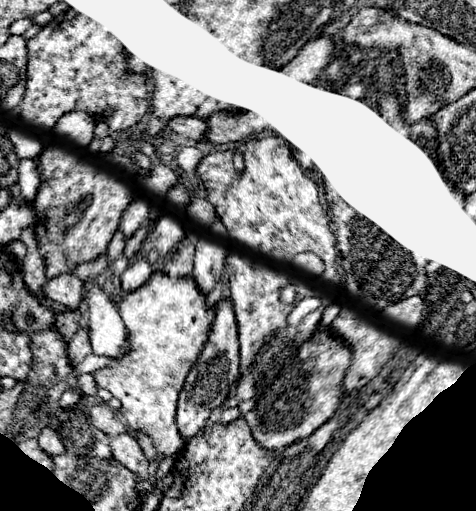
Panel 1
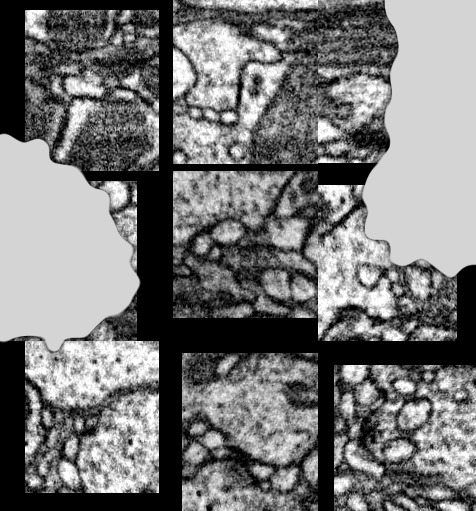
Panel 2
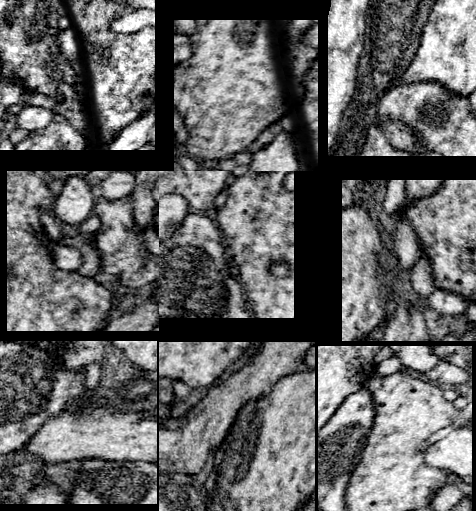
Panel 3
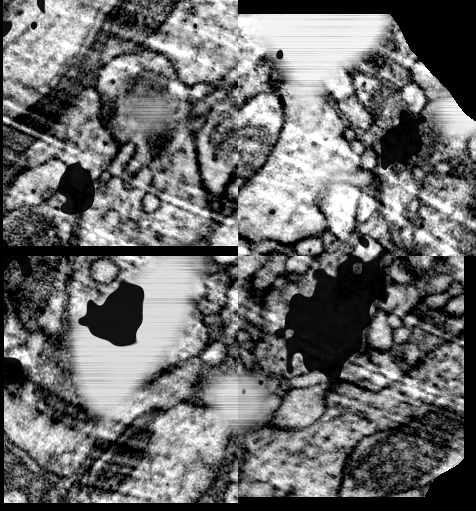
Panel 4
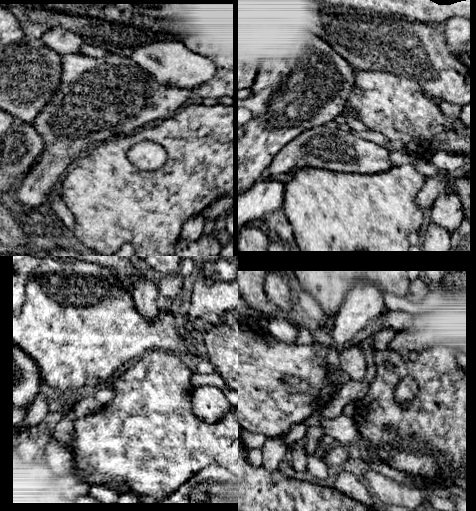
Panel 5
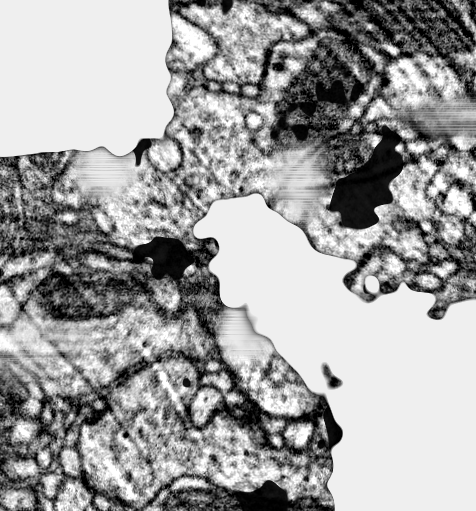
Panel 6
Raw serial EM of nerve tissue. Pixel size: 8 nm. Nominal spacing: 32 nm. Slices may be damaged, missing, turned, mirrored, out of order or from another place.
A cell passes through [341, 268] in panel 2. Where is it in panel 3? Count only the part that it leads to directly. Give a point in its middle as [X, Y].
[391, 481]

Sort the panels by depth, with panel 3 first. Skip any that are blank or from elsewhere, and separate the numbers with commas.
3, 4, 1, 5, 6, 2

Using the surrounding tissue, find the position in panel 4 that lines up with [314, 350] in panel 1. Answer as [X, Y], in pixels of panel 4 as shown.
[126, 136]

